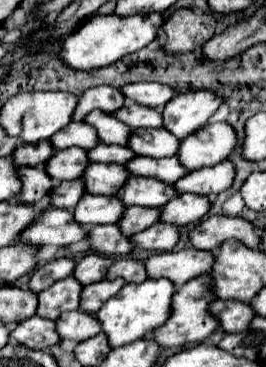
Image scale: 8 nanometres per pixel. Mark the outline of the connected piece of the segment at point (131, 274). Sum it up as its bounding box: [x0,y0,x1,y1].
[106,257,146,283]

